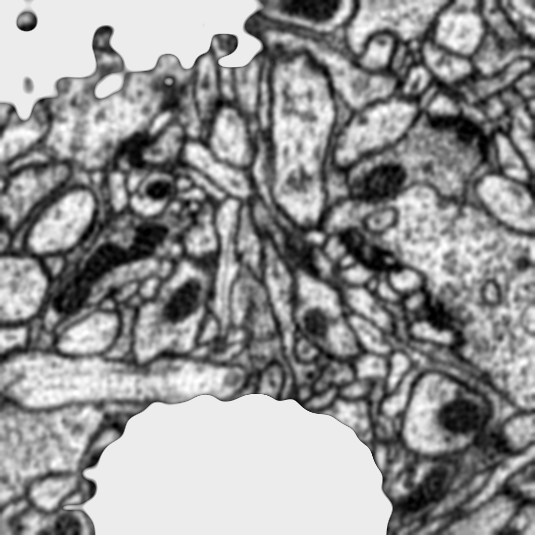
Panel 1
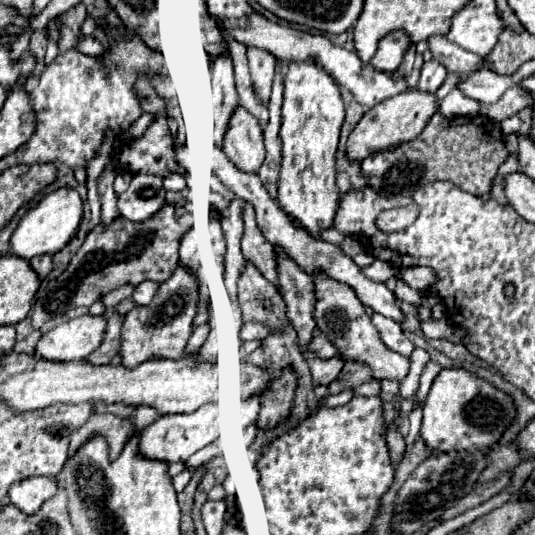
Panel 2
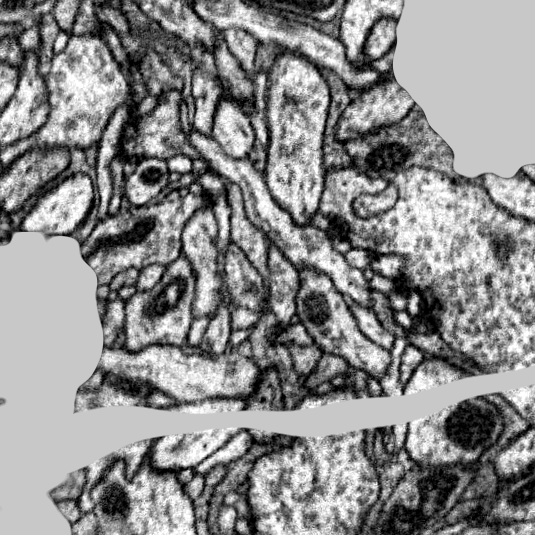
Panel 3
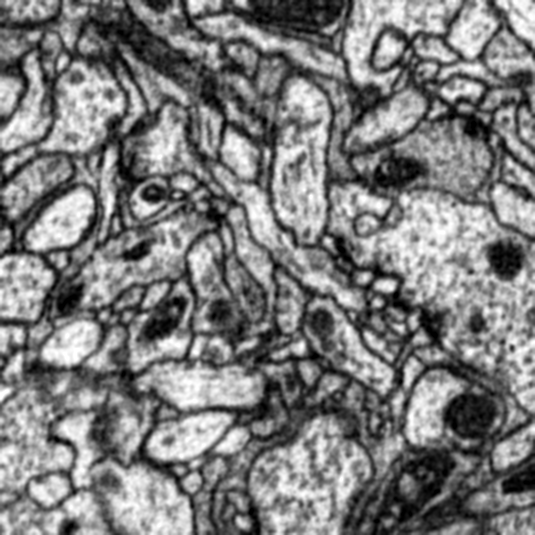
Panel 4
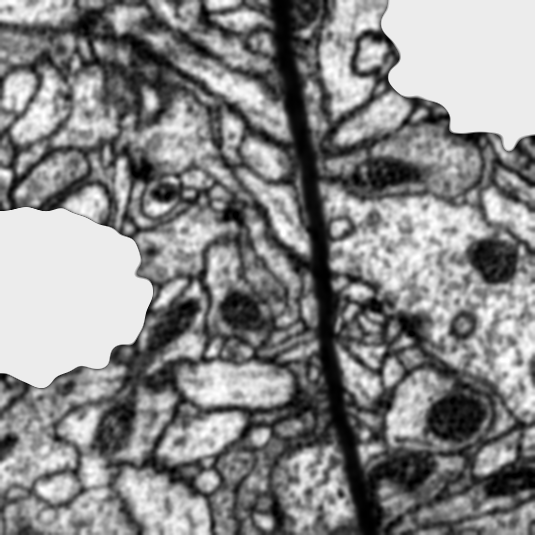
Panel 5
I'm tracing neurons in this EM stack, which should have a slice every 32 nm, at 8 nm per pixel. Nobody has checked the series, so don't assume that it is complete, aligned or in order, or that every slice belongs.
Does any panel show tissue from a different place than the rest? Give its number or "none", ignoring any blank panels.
none

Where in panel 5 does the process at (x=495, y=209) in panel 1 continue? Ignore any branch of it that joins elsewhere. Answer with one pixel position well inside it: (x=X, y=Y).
(x=533, y=229)

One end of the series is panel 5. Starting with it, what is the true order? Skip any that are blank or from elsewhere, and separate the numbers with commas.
5, 4, 3, 2, 1

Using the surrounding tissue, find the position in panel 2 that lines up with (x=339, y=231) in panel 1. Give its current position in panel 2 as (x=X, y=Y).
(x=353, y=229)

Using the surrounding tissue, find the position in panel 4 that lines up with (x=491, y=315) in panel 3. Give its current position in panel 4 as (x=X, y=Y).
(x=493, y=324)

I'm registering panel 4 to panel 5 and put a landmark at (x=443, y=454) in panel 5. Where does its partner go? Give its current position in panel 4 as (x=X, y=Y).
(x=462, y=451)

